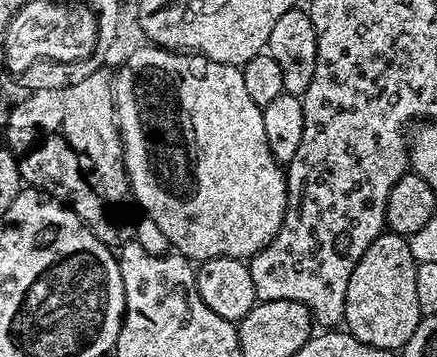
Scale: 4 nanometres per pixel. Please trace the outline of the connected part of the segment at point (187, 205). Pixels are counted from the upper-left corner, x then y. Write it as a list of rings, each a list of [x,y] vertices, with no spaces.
[[[143,44],[140,50],[135,50],[123,62],[123,67],[119,71],[114,71],[113,85],[115,88],[115,123],[119,126],[119,138],[123,142],[123,163],[127,169],[127,179],[131,185],[131,197],[134,205],[139,206],[145,213],[151,217],[151,222],[172,242],[174,249],[178,253],[184,254],[190,258],[192,263],[198,264],[209,260],[210,258],[241,258],[250,260],[254,258],[257,252],[261,252],[273,240],[273,236],[277,236],[277,232],[281,228],[281,224],[285,220],[285,212],[287,211],[287,176],[284,167],[273,156],[273,152],[269,152],[269,140],[265,140],[265,120],[263,119],[263,111],[258,104],[249,97],[249,91],[245,88],[245,76],[242,69],[238,66],[230,66],[229,64],[221,64],[217,60],[209,60],[204,54],[192,54],[190,52],[180,52],[177,50],[165,50],[162,46],[154,44]]]

